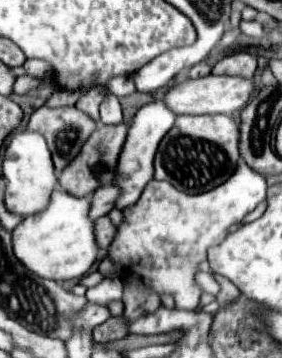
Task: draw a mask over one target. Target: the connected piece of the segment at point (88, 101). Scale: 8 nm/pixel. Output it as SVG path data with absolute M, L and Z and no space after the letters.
M87 88L85 96L77 100L77 108L83 108L83 112L89 112L89 116L99 120L99 104L103 102L105 94L107 94L105 88Z

